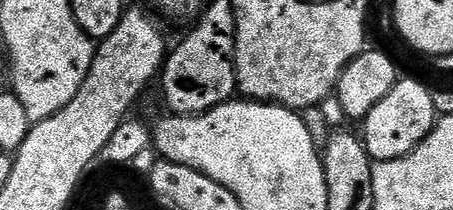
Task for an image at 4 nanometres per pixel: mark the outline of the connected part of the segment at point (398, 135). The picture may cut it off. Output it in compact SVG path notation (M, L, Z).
M401 78L393 86L393 90L389 90L389 94L385 94L385 98L381 98L377 106L373 106L373 110L361 124L361 139L372 161L401 158L431 133L431 127L437 119L431 94L432 89L426 88L421 81Z

